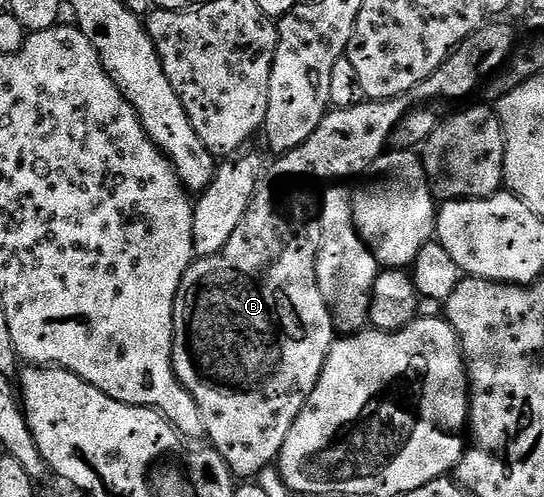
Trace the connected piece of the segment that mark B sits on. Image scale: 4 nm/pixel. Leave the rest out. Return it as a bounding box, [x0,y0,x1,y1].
[172,24,514,478]

